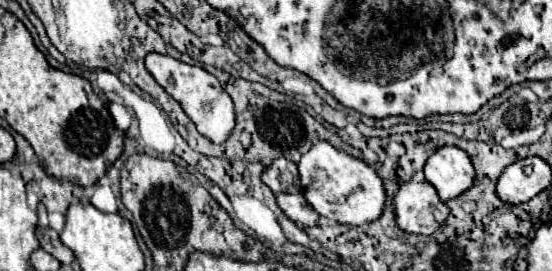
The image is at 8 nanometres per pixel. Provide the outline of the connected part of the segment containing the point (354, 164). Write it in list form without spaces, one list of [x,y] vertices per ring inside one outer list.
[[[317,142],[307,154],[301,156],[297,166],[305,198],[315,208],[315,212],[319,212],[319,216],[349,226],[363,226],[383,214],[387,196],[383,178],[367,162],[337,150],[329,142]]]

